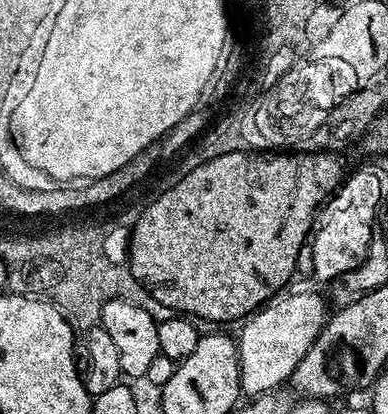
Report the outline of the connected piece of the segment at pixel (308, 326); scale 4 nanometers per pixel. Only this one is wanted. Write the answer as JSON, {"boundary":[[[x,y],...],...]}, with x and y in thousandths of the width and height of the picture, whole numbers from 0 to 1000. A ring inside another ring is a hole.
{"boundary":[[[802,703],[737,713],[670,742],[624,783],[626,802],[611,809],[616,932],[629,957],[686,954],[727,925],[732,932],[827,804],[838,778],[830,717]]]}

